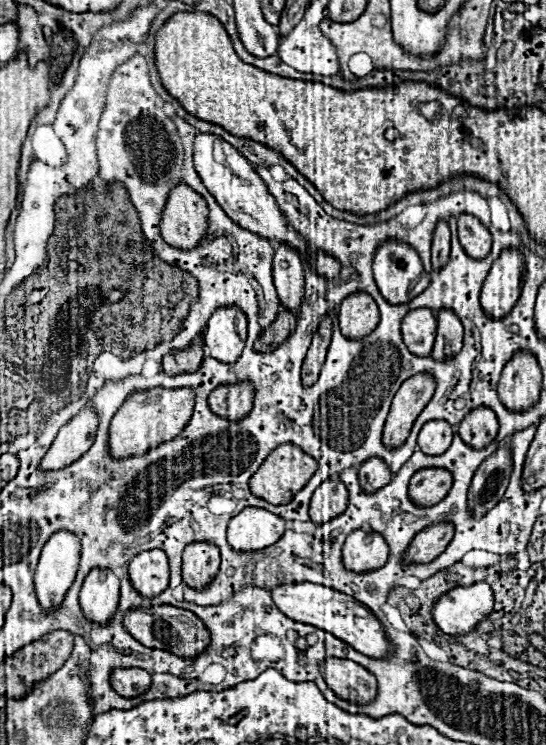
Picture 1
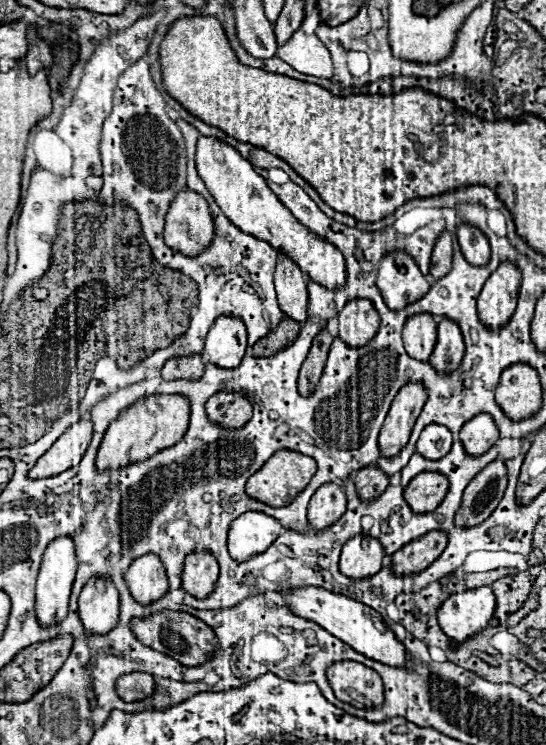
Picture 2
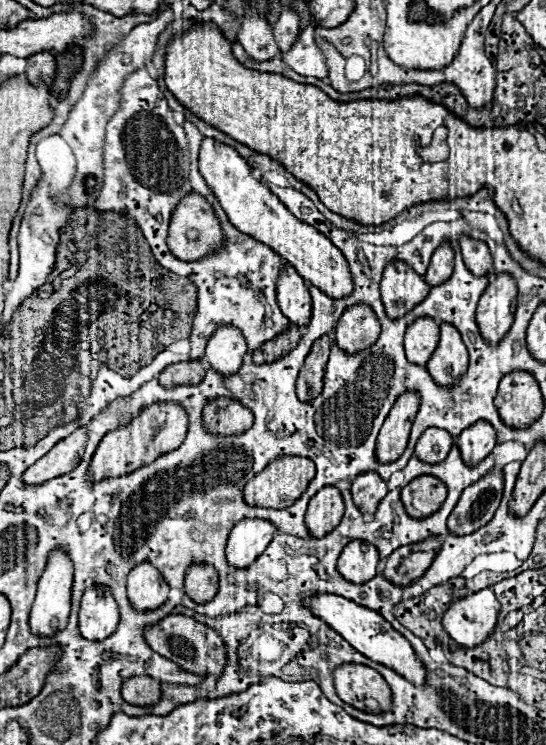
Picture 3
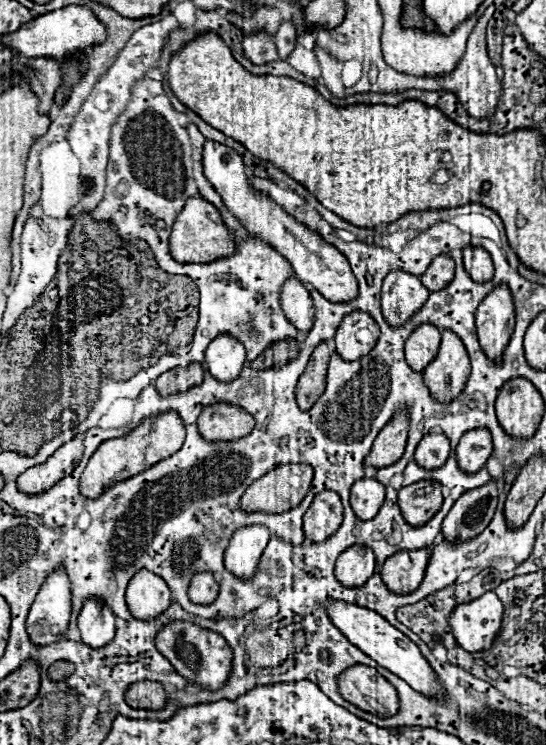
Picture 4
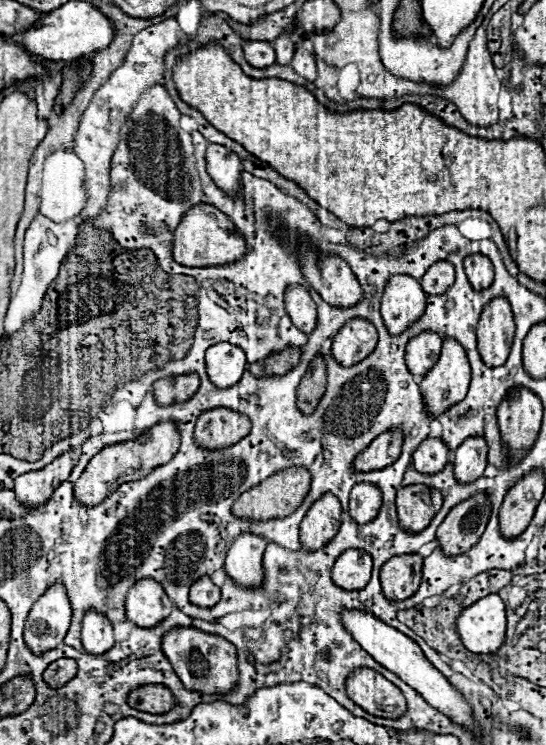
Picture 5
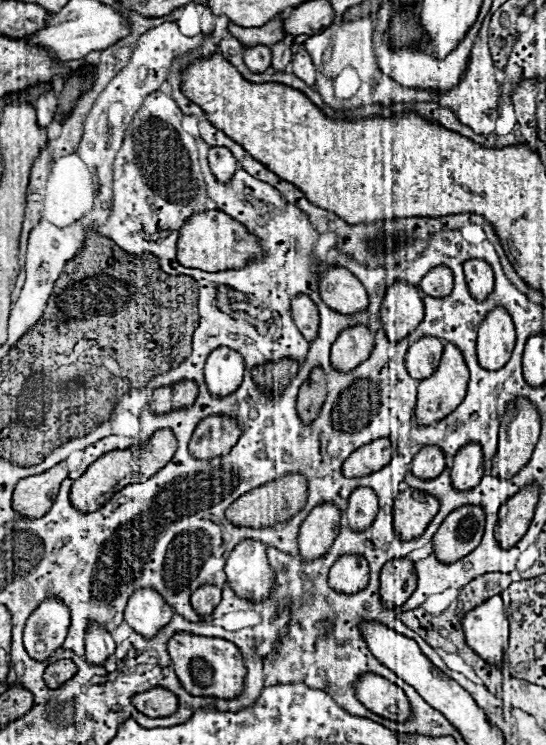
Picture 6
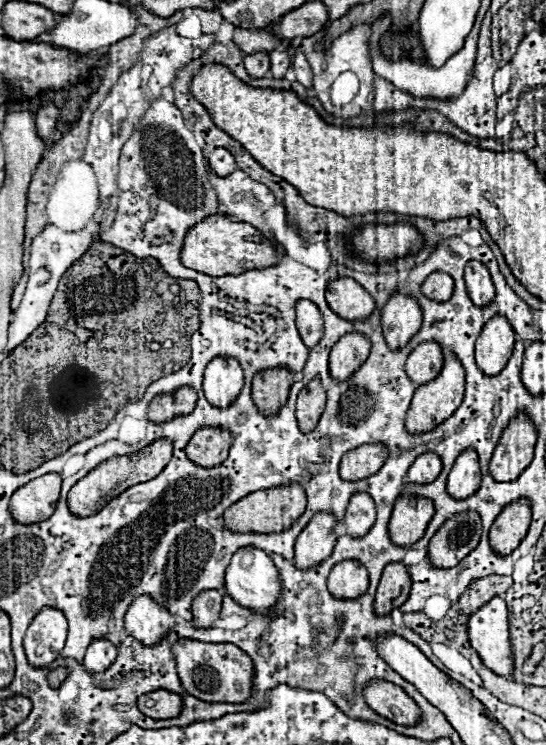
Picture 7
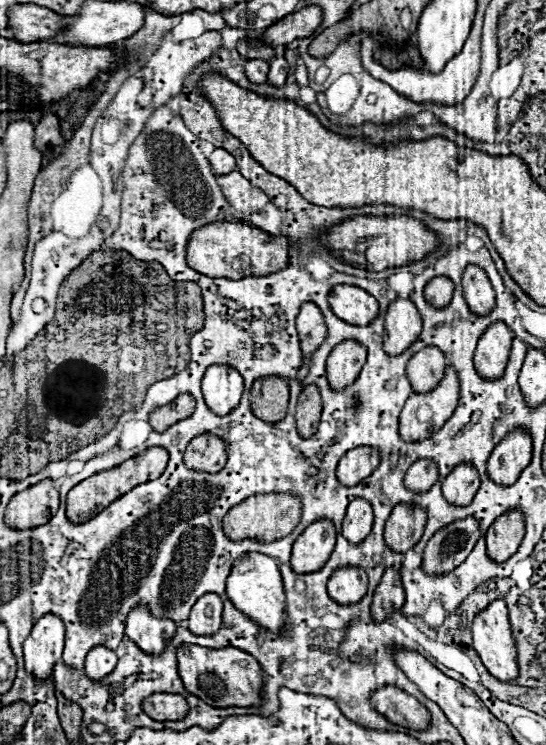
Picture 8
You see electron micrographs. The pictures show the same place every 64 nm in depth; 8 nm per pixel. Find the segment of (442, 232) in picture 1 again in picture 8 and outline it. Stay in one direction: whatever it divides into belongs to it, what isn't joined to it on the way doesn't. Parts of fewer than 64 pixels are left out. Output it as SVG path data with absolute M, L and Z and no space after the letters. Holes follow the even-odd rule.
M436 276L432 278L426 288L424 288L424 298L432 304L432 306L438 306L442 308L444 304L448 304L452 300L452 294L454 294L454 284L450 278L446 276Z

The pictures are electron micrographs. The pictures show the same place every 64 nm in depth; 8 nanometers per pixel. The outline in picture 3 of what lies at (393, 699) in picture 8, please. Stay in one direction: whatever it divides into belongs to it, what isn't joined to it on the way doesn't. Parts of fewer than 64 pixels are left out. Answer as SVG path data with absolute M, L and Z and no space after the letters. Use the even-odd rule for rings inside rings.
M342 664L332 676L336 694L346 704L364 712L386 712L390 708L390 688L374 668L364 664Z

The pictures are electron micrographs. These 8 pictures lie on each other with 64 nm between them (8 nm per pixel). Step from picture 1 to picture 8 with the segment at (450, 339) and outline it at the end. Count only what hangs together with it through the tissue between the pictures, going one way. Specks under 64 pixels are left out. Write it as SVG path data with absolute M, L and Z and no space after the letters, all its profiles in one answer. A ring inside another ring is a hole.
M448 366L444 378L424 394L412 394L400 416L400 436L404 440L424 440L438 432L454 414L460 400L458 372Z

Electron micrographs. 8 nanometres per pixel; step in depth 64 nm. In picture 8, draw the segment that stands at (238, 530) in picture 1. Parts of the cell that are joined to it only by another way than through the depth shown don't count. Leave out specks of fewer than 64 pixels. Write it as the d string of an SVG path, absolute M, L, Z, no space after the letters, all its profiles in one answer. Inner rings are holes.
M246 552L242 554L228 576L226 582L226 596L240 608L246 616L256 620L260 626L278 632L286 626L286 604L284 604L284 588L282 588L282 576L278 570L278 562L266 554L260 552Z

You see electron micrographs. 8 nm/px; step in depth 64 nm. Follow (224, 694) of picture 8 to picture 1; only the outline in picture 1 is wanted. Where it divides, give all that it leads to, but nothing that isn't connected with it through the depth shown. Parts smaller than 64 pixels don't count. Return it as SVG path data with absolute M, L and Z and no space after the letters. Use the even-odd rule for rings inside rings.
M166 604L150 606L150 608L132 608L126 612L122 624L140 644L144 644L148 648L168 650L182 658L196 658L198 652L202 652L210 642L210 634L196 614L192 614L190 610L166 606Z

